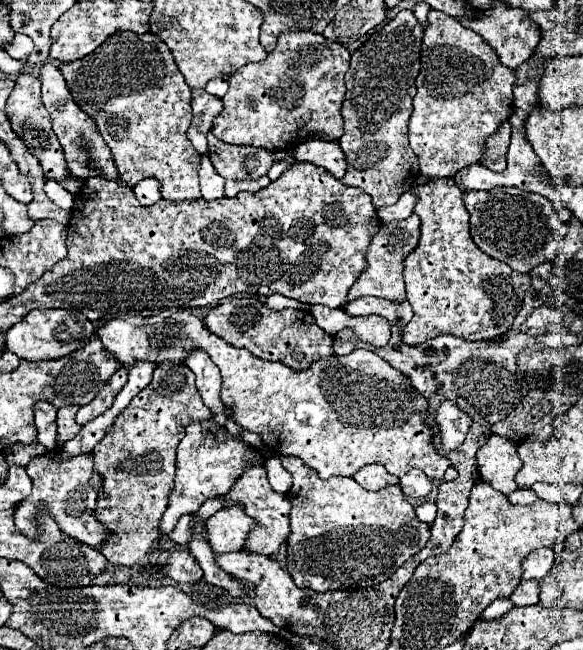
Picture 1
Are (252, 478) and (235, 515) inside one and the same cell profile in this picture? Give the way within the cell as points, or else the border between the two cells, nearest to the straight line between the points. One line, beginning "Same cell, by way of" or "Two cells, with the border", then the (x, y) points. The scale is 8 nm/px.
Two cells, with the border (226, 506), (242, 503), (246, 507), (247, 515), (257, 520), (258, 525), (251, 531), (243, 550)

